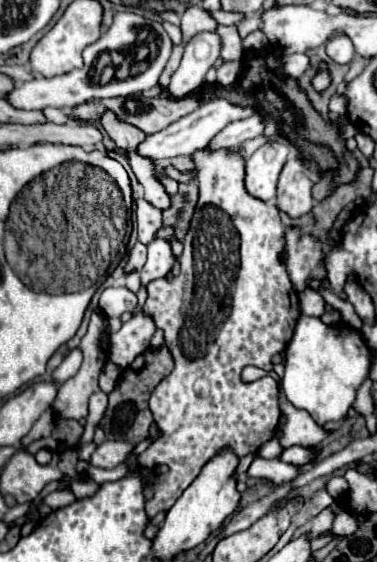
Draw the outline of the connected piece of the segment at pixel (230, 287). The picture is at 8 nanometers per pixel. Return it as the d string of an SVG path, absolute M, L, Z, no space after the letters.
M199 149L191 155L193 163L195 163L195 169L197 169L197 179L199 179L199 203L195 207L195 213L193 213L193 219L191 219L191 227L189 227L189 233L185 237L185 247L183 247L183 253L179 257L179 263L181 263L181 273L179 277L167 281L167 279L155 279L147 285L147 291L149 291L149 297L147 297L147 303L143 307L145 313L153 315L155 317L155 323L159 329L165 331L165 345L169 347L173 359L175 359L175 369L155 387L155 391L151 393L151 399L149 399L149 407L153 411L153 417L155 417L155 423L159 425L161 429L161 437L157 437L153 441L153 445L139 455L139 465L147 467L147 469L157 469L161 467L165 471L165 477L153 485L153 499L147 501L147 515L149 517L155 517L159 511L167 511L175 505L175 499L179 499L179 495L195 481L195 475L199 475L199 471L203 469L203 463L207 463L207 459L213 459L219 451L223 449L231 449L235 451L237 457L243 457L243 455L249 455L249 453L255 453L265 441L269 441L273 435L275 435L275 429L279 425L279 405L277 405L277 381L271 377L271 375L265 375L263 379L259 381L253 381L253 383L243 383L241 381L241 371L243 367L247 365L255 365L255 367L263 367L267 373L271 371L271 357L281 353L287 343L291 341L293 337L293 329L295 329L295 323L301 315L299 311L299 297L297 297L297 291L293 289L291 285L291 279L287 275L287 269L285 269L285 263L283 263L283 257L285 257L285 241L283 241L283 233L285 233L285 227L281 225L281 219L279 219L279 209L273 205L273 203L263 203L261 199L255 199L247 193L245 189L245 159L239 155L237 149Z

